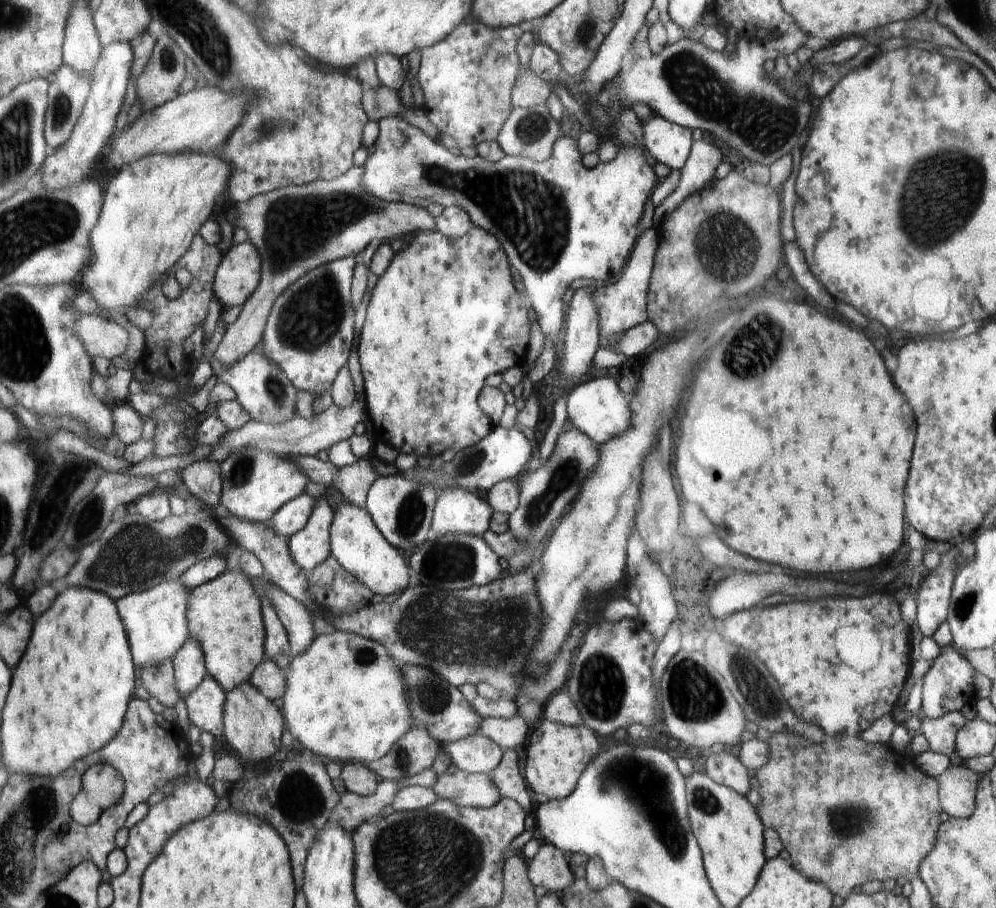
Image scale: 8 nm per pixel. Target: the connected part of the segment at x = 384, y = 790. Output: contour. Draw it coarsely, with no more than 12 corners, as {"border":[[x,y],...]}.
{"border":[[383,780],[367,797],[346,791],[336,823],[352,834],[391,805],[401,788]]}

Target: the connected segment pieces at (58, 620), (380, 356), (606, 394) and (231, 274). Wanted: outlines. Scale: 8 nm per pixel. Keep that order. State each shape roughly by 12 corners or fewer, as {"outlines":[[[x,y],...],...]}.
{"outlines":[[[60,594],[14,668],[6,770],[108,746],[136,684],[116,604]],[[420,232],[359,333],[374,438],[490,434],[528,302],[493,234]],[[614,379],[574,385],[569,425],[598,446],[628,428]],[[247,240],[221,255],[213,296],[241,306],[261,284],[260,252]]]}

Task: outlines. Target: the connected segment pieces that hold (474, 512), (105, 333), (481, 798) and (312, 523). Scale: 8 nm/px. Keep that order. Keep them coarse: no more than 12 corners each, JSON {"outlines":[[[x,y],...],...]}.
{"outlines":[[[464,489],[441,491],[434,534],[481,537],[493,508]],[[80,315],[73,330],[91,358],[112,360],[130,344],[128,329]],[[486,773],[438,775],[432,790],[459,807],[490,808],[500,798]],[[323,494],[305,527],[287,538],[306,576],[332,554],[335,514]]]}

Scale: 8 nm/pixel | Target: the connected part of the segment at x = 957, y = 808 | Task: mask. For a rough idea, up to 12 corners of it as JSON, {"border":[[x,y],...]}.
{"border":[[964,764],[935,778],[944,812],[972,816],[980,775]]}

